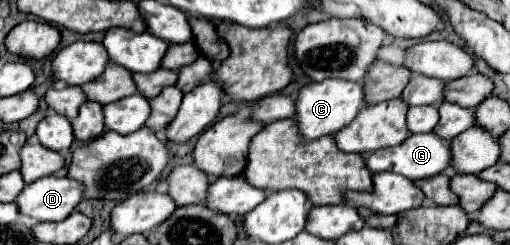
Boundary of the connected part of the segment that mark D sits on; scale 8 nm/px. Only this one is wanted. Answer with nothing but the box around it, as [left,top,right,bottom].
[17,176,85,222]

